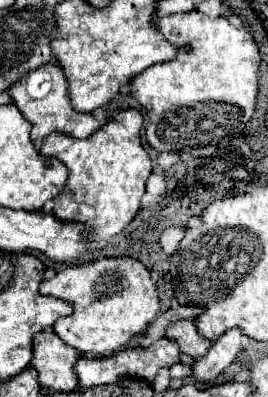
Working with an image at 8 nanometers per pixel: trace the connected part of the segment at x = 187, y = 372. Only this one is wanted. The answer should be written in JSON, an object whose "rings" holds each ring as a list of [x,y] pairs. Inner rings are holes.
{"rings":[[[179,362],[179,364],[173,364],[169,368],[169,374],[171,374],[171,378],[191,378],[193,376],[193,366]]]}

